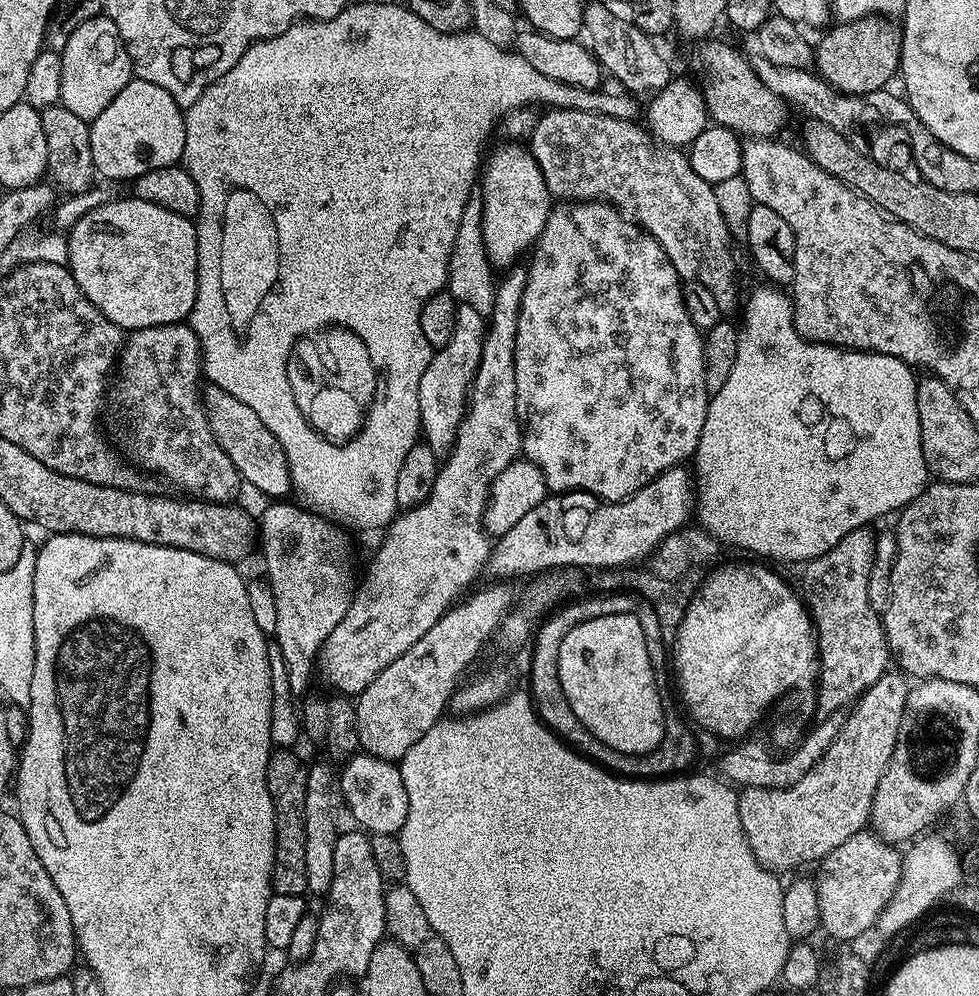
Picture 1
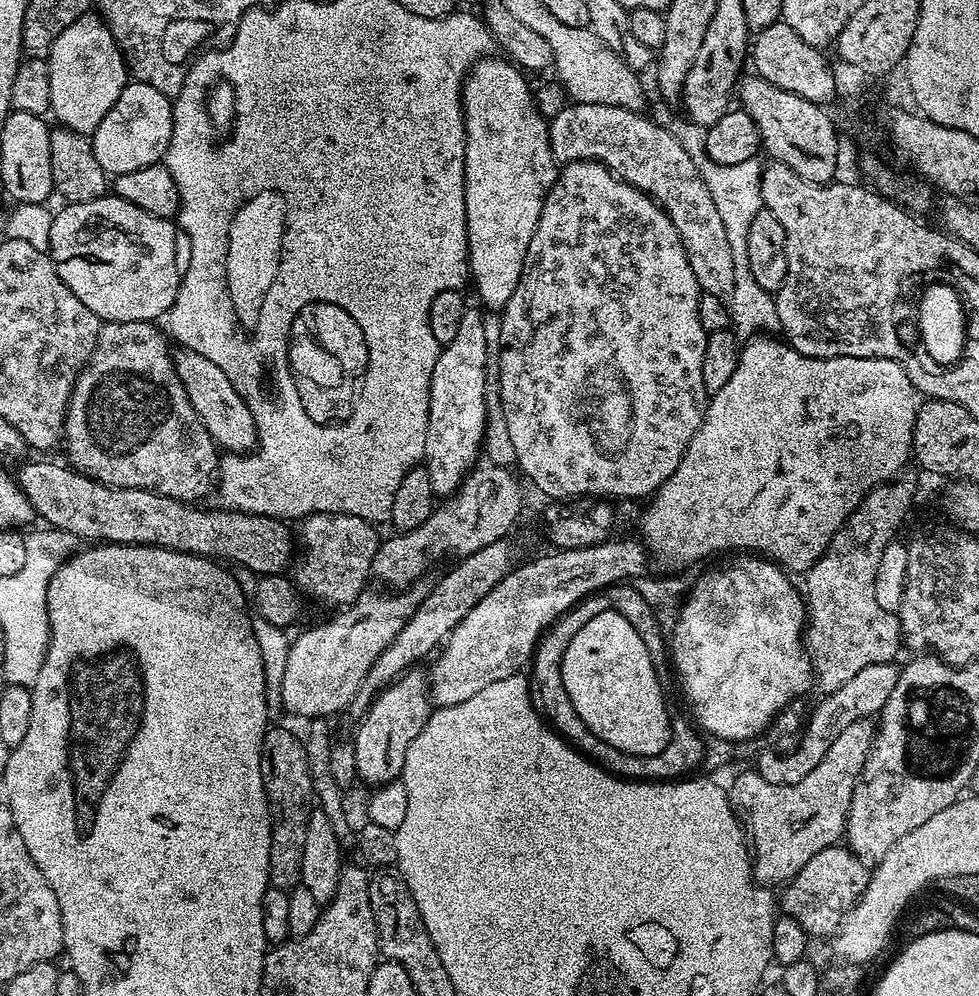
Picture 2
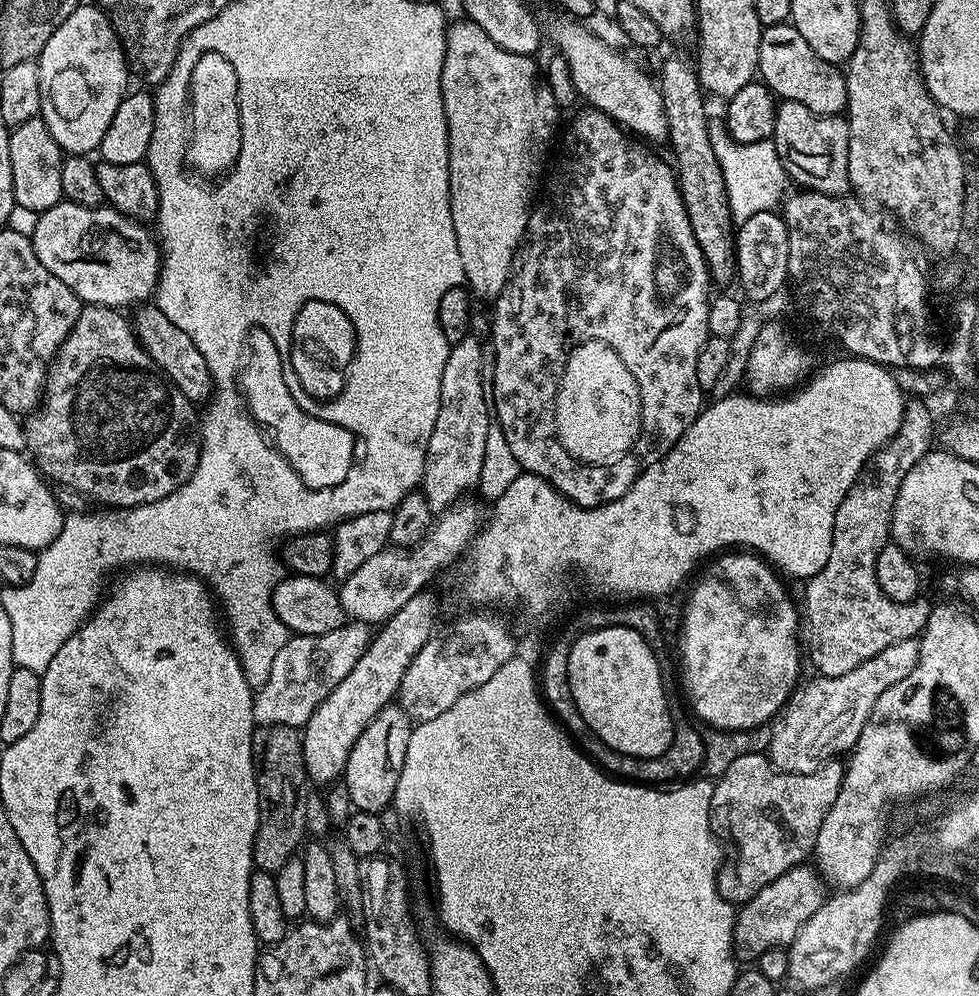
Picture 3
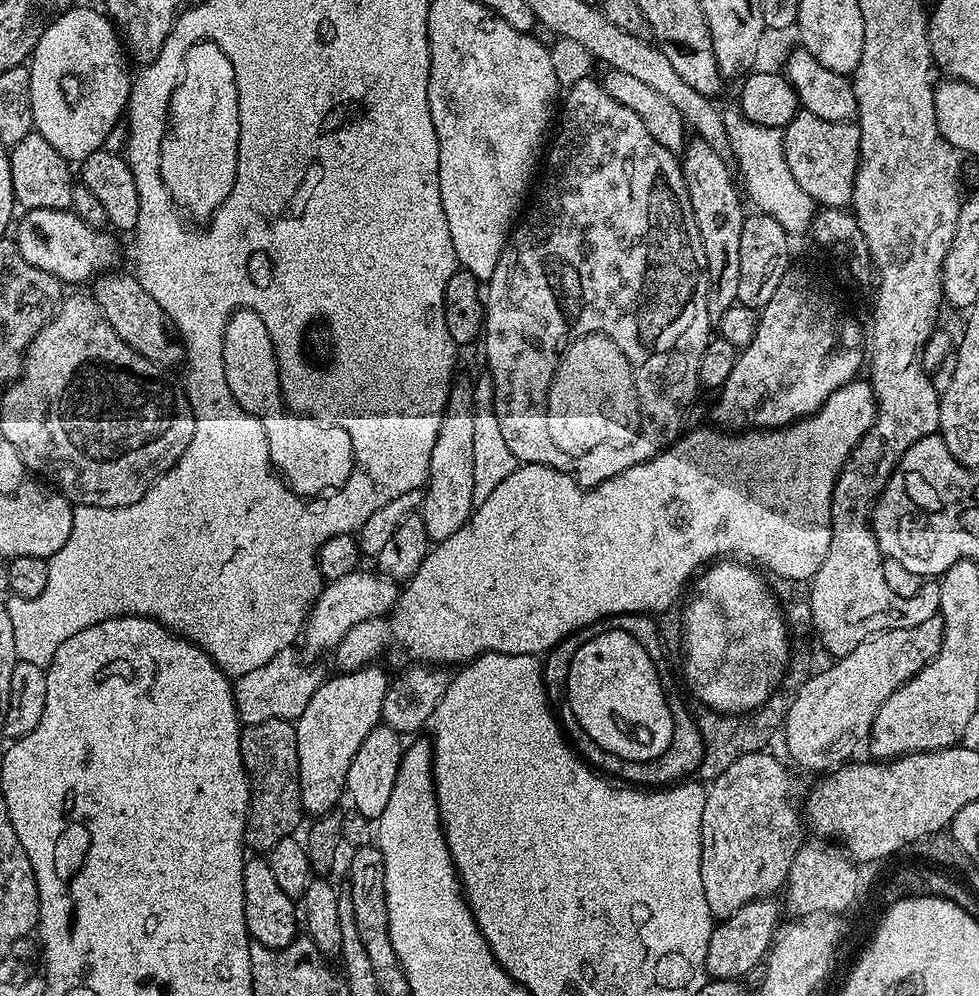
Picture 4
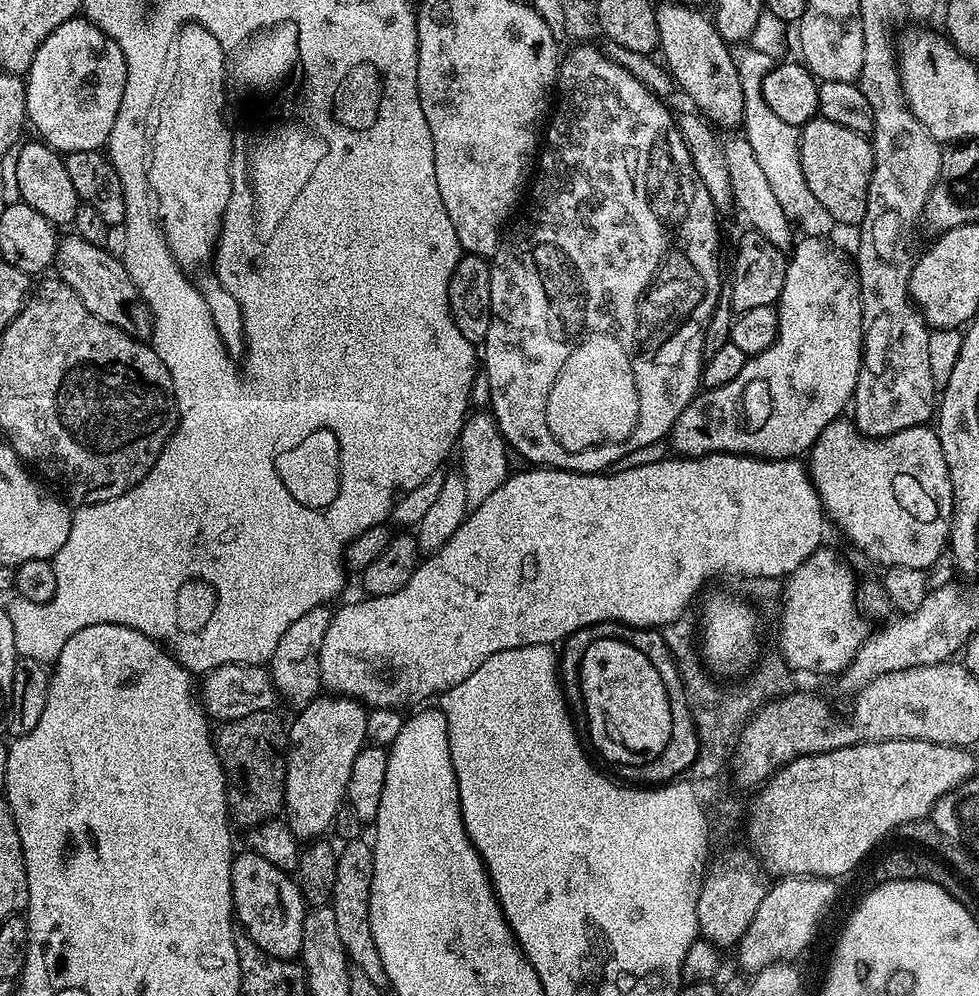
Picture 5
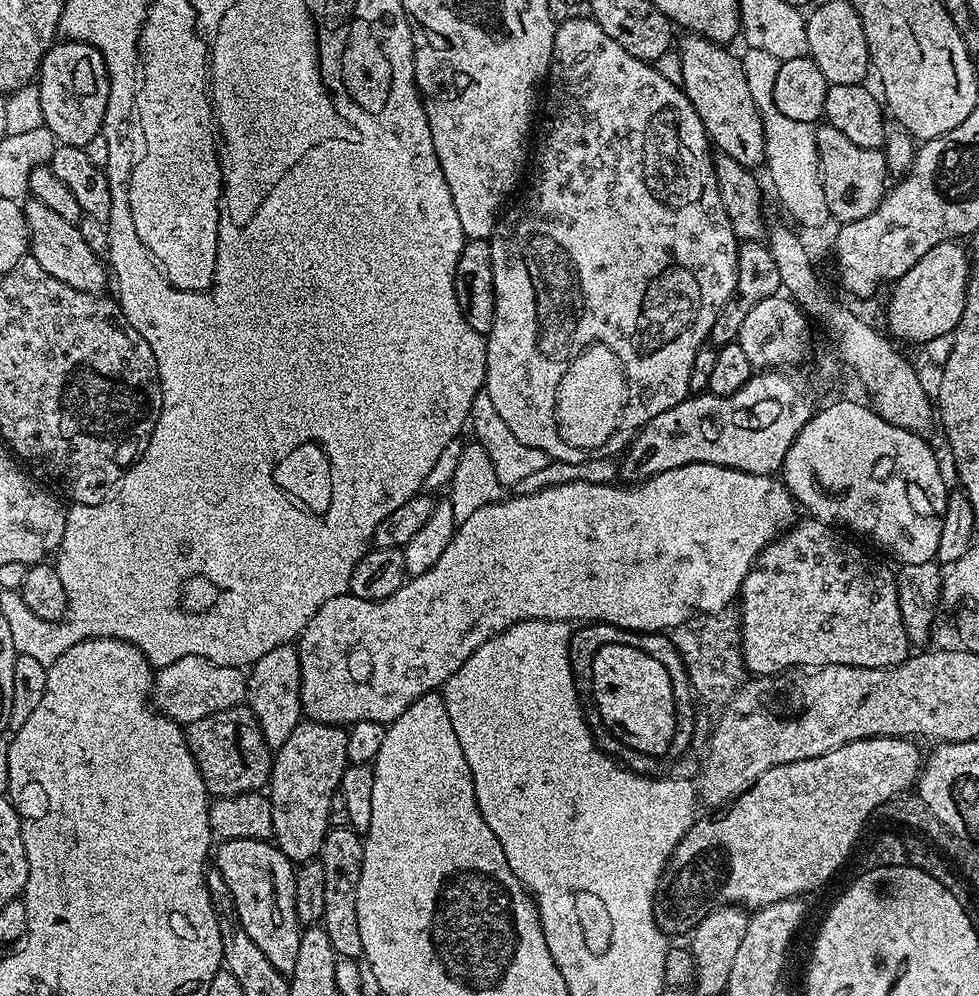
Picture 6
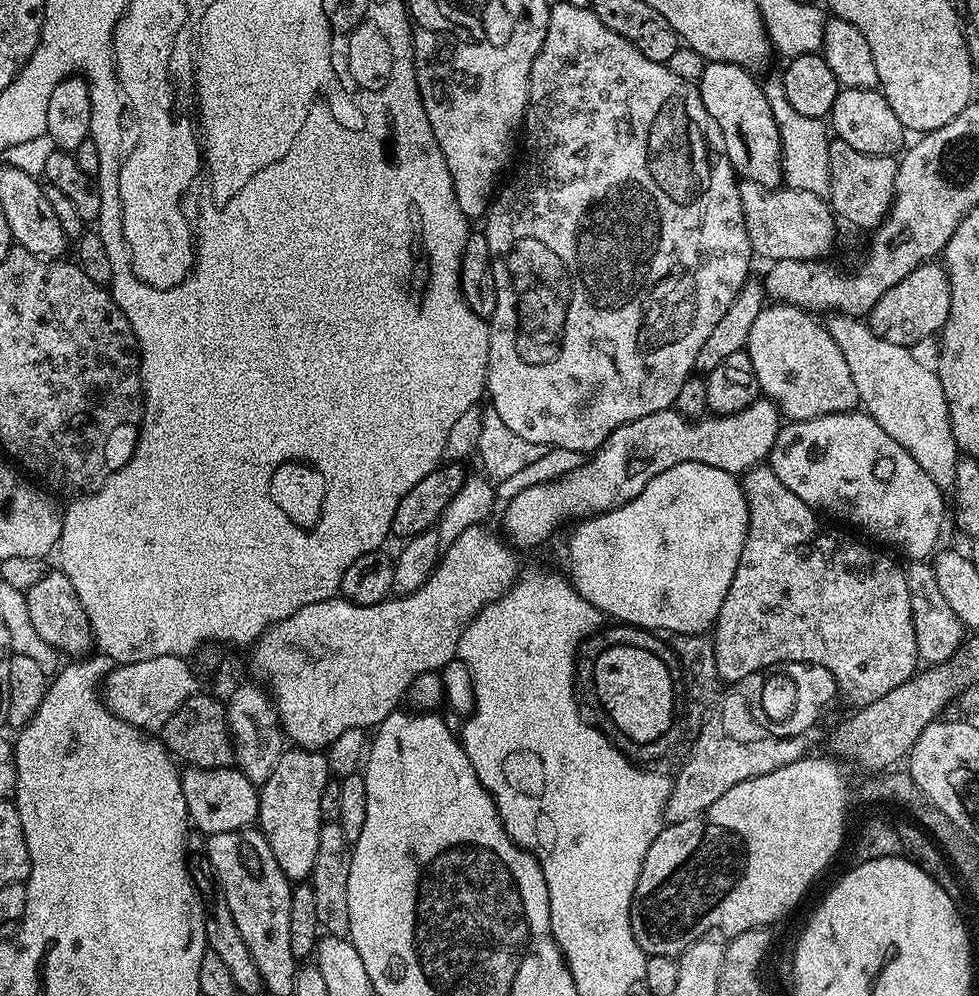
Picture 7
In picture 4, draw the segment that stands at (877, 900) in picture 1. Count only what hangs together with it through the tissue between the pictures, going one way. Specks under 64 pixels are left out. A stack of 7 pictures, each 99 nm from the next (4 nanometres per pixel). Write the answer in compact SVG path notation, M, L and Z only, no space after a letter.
M772 898L755 900L742 906L734 915L727 917L723 922L717 923L710 934L710 946L708 947L709 977L713 980L740 980L754 966L758 966L767 957L768 949L772 947L780 924L780 908L777 901Z

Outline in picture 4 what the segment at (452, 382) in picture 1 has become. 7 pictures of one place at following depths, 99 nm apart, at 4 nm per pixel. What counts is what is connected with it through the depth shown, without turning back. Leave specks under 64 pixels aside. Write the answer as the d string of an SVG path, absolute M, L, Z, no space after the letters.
M457 383L448 395L448 411L438 430L438 442L430 454L430 470L422 505L422 515L429 541L450 538L472 516L474 416L471 387Z

